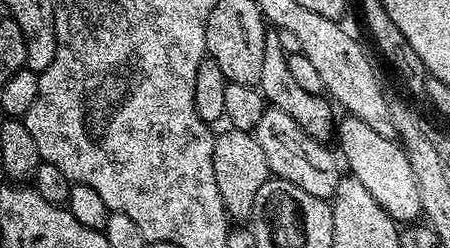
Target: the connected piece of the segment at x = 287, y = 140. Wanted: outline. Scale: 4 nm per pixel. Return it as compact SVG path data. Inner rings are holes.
M270 106L264 112L264 116L260 116L260 124L252 133L258 139L260 148L264 148L264 156L268 156L270 173L273 177L288 180L288 184L296 184L296 188L304 188L308 196L333 199L340 177L339 159L336 154L334 159L333 152L326 147L326 144L308 136L304 128L300 128L300 124L296 124L296 120L288 116L288 112Z

